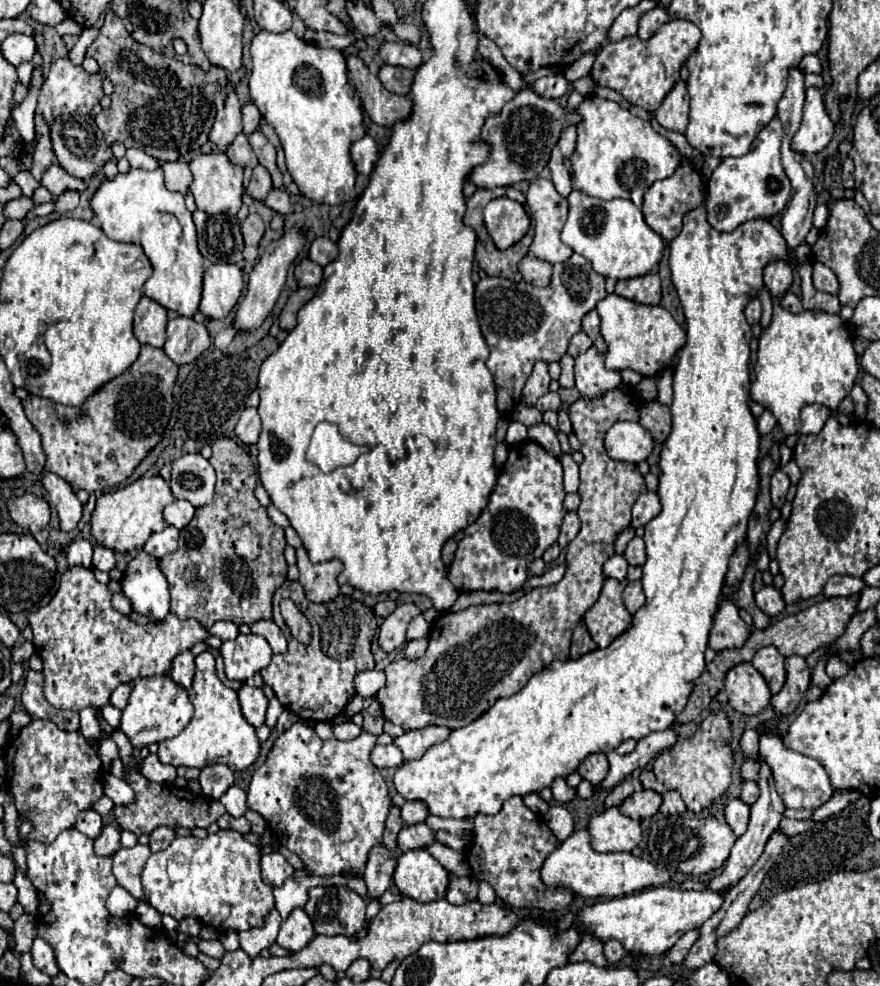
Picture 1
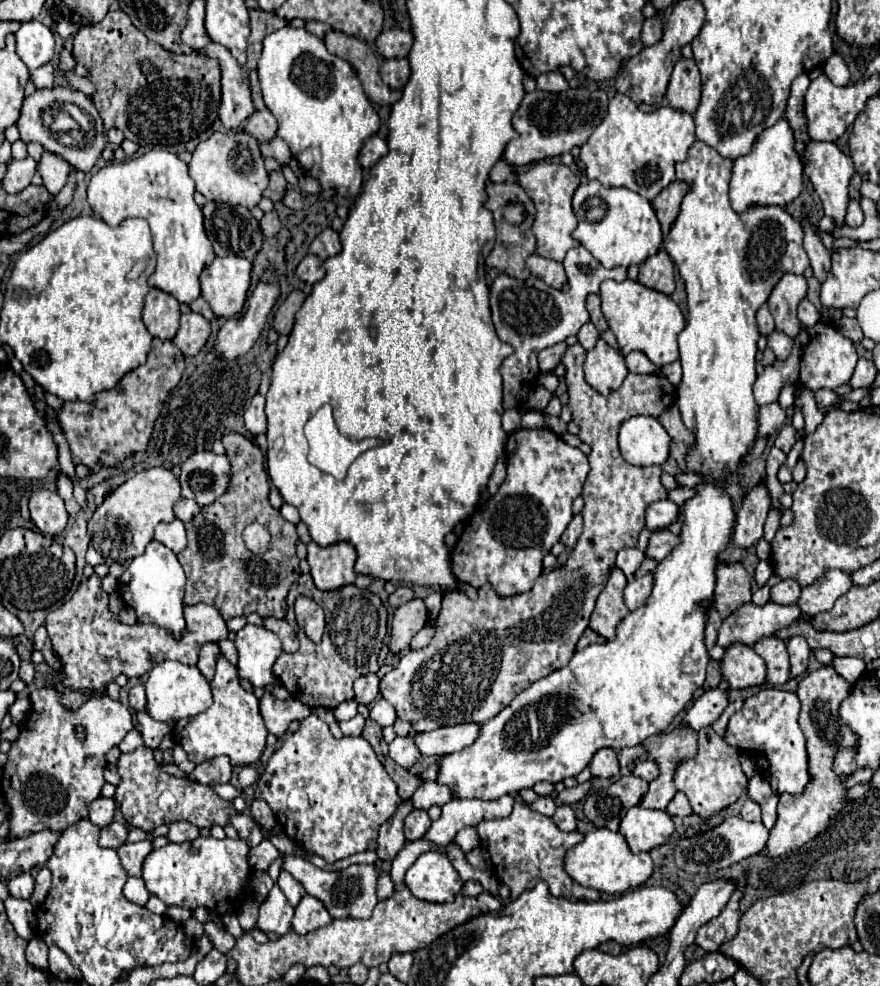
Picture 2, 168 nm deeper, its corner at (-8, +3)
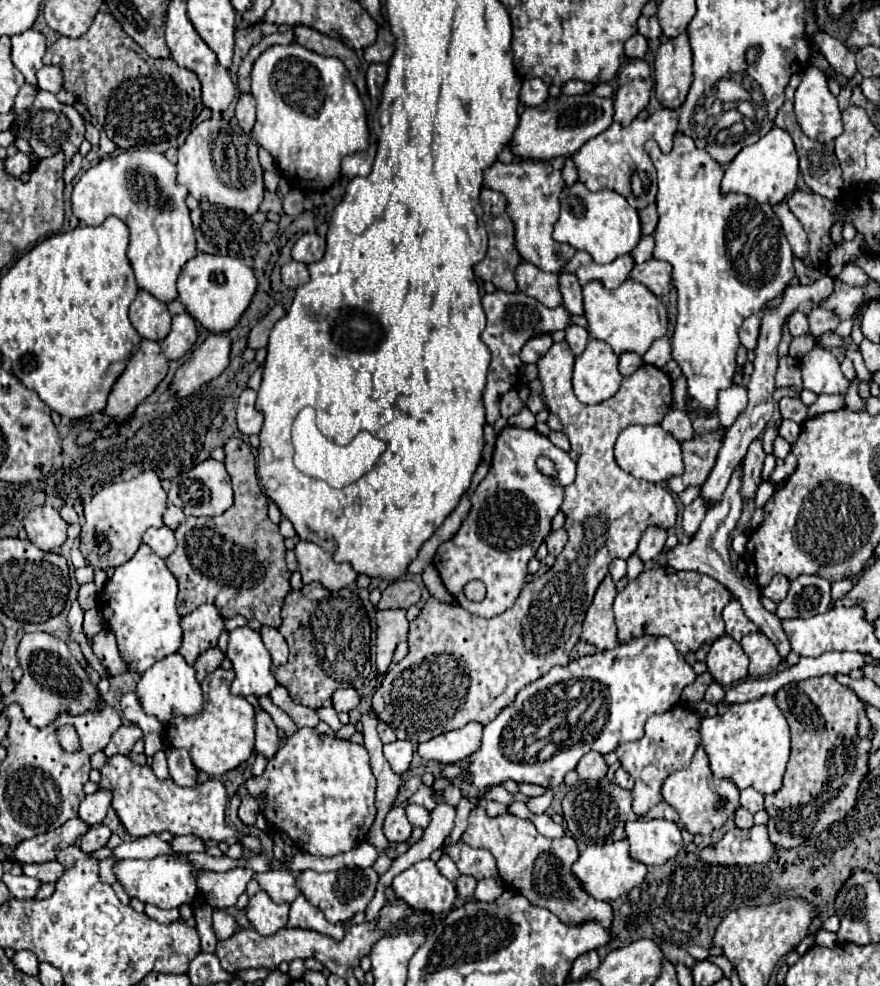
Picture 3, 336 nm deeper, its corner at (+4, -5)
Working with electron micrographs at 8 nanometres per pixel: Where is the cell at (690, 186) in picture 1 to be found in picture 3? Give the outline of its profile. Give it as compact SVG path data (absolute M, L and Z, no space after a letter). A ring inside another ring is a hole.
M648 205L646 209L642 209L640 213L640 223L642 223L642 233L644 235L652 235L656 231L656 225L658 225L658 211L656 211L656 205Z

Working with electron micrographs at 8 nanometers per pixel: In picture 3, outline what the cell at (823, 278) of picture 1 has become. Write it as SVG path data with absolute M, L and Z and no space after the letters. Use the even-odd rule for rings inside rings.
M786 201L780 203L776 207L776 217L780 219L782 223L782 229L784 229L784 235L792 247L792 253L798 257L798 259L804 259L808 255L808 237L800 225L800 221L794 217L794 213L788 209Z

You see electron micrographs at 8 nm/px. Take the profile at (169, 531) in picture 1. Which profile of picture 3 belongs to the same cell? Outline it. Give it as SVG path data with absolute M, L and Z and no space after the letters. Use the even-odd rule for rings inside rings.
M150 527L144 533L144 543L162 559L166 559L174 549L176 549L176 539L174 539L174 531L170 527Z

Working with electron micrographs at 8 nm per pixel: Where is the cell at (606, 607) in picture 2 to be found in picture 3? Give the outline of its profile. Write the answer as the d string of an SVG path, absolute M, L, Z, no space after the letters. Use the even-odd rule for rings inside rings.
M606 575L594 595L594 601L592 601L586 617L584 617L582 633L580 633L580 639L596 645L598 651L614 649L618 645L614 613L612 613L614 597L616 597L614 581L610 575Z

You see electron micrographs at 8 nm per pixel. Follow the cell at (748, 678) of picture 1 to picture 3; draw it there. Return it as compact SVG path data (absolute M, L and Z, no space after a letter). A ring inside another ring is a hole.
M722 635L712 643L706 665L712 679L722 687L730 687L748 677L748 655L728 635Z

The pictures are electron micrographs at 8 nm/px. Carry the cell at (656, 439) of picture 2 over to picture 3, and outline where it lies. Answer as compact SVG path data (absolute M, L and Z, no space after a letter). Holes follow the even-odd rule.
M628 425L618 435L618 441L614 445L614 457L616 457L616 463L620 465L620 469L624 469L626 473L630 473L638 479L646 479L652 483L668 481L670 477L680 475L684 471L678 441L672 435L664 433L664 429L660 425Z

